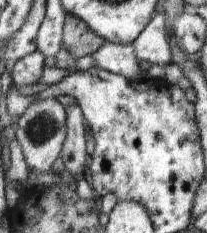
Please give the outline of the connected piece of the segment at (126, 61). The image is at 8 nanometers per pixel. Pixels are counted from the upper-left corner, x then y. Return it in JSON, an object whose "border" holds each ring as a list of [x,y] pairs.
{"border":[[[105,41],[91,56],[94,58],[95,67],[99,69],[121,74],[129,79],[147,78],[147,74],[140,71],[133,44],[123,45]]]}

